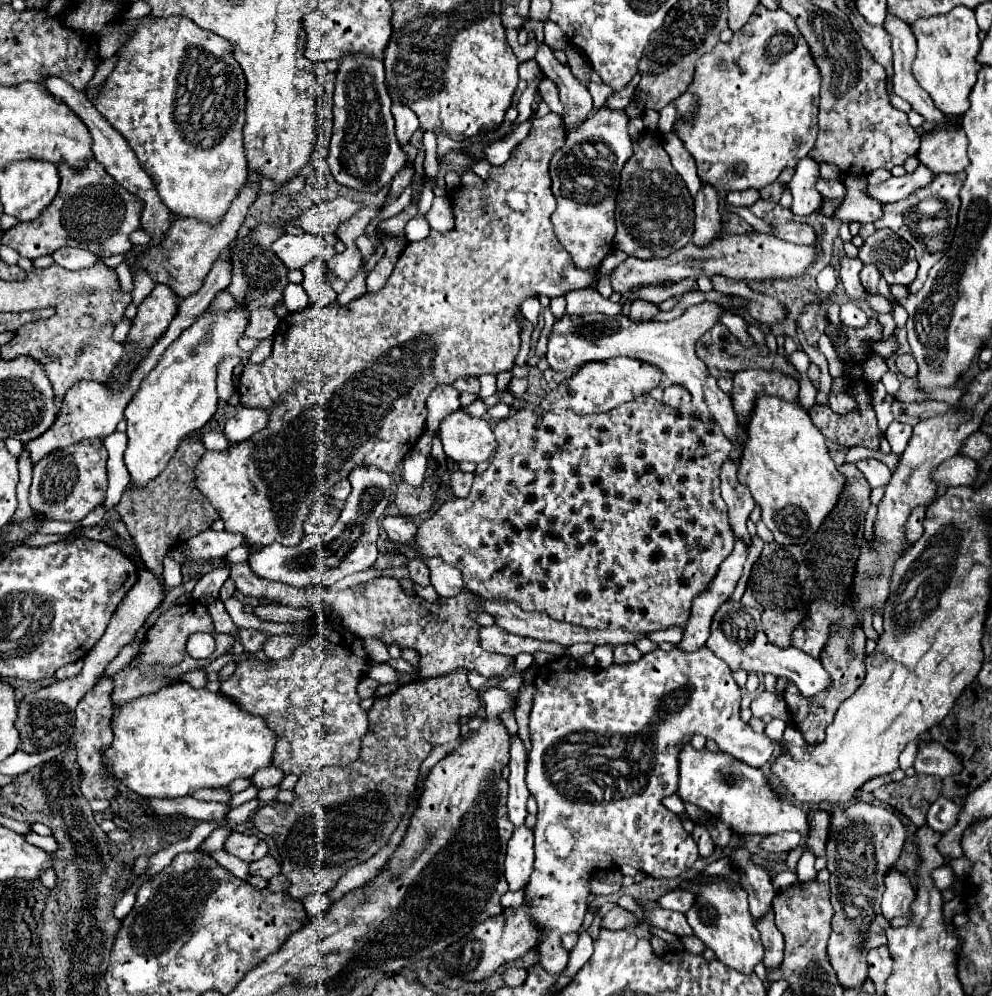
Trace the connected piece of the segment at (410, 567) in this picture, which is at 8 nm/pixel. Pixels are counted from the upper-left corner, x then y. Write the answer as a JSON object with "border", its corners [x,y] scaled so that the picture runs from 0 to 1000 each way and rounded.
{"border":[[[412,563],[410,565],[410,573],[412,573],[412,581],[416,585],[420,585],[422,589],[430,589],[432,587],[432,571],[426,563]]]}

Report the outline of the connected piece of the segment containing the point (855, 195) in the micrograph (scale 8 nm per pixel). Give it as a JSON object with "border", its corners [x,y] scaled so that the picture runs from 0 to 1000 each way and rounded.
{"border":[[[856,176],[851,181],[853,198],[846,208],[846,222],[866,222],[866,224],[880,224],[888,216],[888,208],[884,202],[876,200],[876,196],[870,194],[874,188],[873,176]]]}

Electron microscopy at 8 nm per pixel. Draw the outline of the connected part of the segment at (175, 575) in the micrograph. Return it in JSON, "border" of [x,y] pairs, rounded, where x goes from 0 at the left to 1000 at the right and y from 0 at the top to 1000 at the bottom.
{"border":[[[166,557],[164,567],[166,567],[166,587],[168,589],[182,587],[182,567],[176,565],[170,557]]]}

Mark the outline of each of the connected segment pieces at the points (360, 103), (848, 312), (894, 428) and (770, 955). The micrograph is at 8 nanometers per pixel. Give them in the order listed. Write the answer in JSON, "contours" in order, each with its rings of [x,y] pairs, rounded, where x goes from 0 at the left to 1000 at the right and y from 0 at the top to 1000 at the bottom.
{"contours":[[[[352,55],[350,59],[342,59],[338,93],[336,93],[336,138],[332,144],[332,154],[328,158],[338,182],[346,188],[358,192],[374,192],[380,194],[410,166],[410,156],[406,154],[394,117],[394,99],[388,87],[388,71],[384,59],[374,59],[372,55]]],[[[857,302],[847,309],[848,323],[858,329],[869,329],[873,326],[873,317],[861,303]]],[[[900,423],[900,425],[894,429],[892,439],[894,439],[894,443],[896,443],[896,447],[898,447],[898,453],[900,453],[902,457],[908,457],[908,455],[912,453],[912,449],[914,449],[914,445],[916,445],[916,441],[918,441],[918,433],[920,433],[920,429],[910,427],[910,425],[906,425],[906,423]]],[[[771,919],[769,923],[763,923],[761,929],[765,931],[767,945],[771,951],[769,969],[777,971],[777,973],[785,971],[785,965],[789,961],[789,939],[783,935],[783,931],[779,927],[779,919]]]]}

